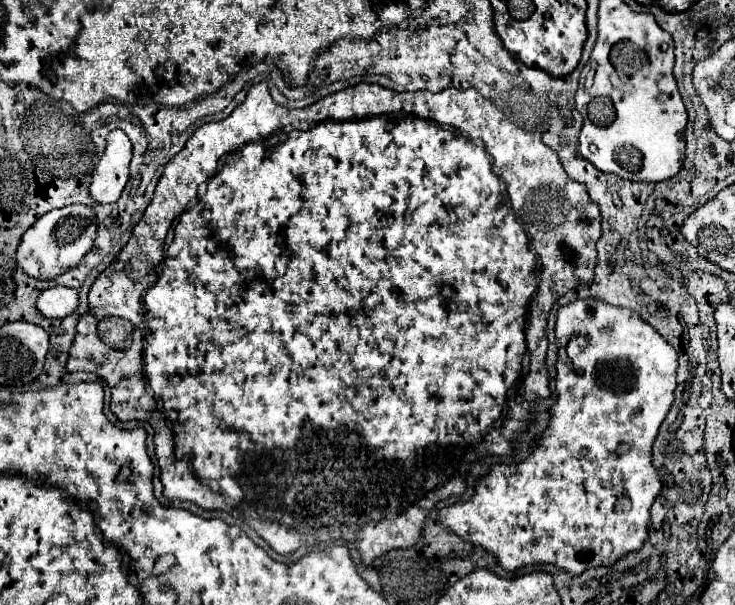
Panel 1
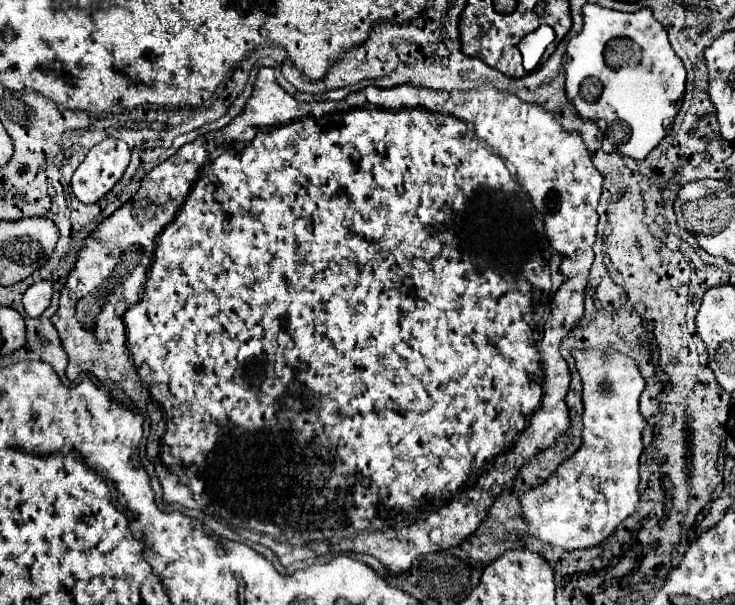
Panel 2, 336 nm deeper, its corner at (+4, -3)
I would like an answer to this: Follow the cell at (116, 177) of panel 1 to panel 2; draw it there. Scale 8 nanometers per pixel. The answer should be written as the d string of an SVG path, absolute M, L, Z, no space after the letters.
M104 139L94 145L72 175L74 195L82 203L96 203L122 177L130 163L130 149L120 139Z

